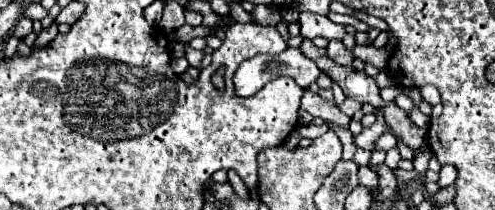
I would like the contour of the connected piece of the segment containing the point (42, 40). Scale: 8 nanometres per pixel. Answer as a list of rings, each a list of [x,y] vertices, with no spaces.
[[[53,23],[51,27],[41,29],[41,33],[37,35],[37,39],[35,39],[35,43],[33,43],[33,49],[43,49],[43,47],[47,47],[55,37],[57,37],[57,25]]]

